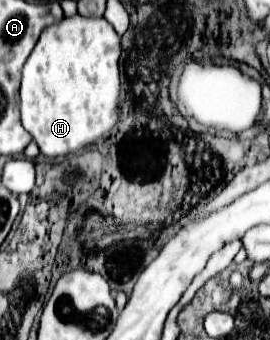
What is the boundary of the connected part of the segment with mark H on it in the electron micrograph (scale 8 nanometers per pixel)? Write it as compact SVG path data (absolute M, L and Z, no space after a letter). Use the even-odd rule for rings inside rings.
M64 17L40 35L22 71L22 125L46 157L70 155L118 123L120 37L102 17Z

